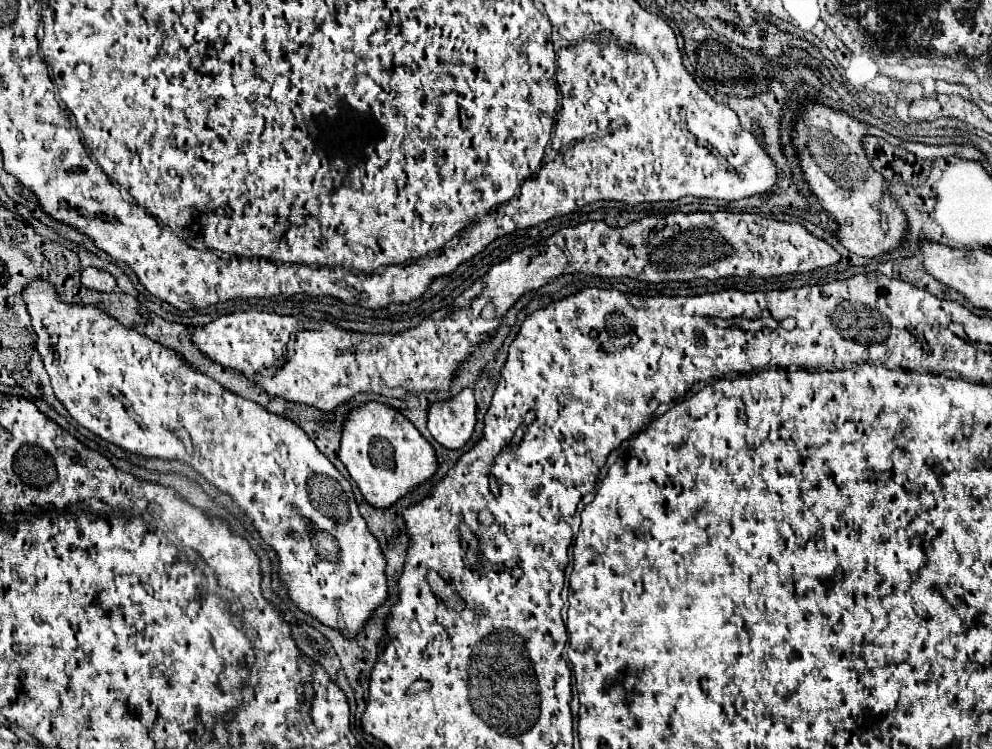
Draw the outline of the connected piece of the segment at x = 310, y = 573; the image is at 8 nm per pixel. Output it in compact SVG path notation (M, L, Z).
M36 280L32 284L26 286L24 290L24 302L28 306L30 318L32 318L32 326L38 334L38 352L44 360L46 372L52 380L52 388L56 398L66 406L66 410L70 412L70 416L82 424L84 428L88 428L90 432L94 432L96 436L100 436L106 442L112 442L116 446L120 446L122 450L130 452L130 454L138 454L144 458L162 458L162 460L182 460L188 466L192 466L194 472L202 474L212 486L216 486L220 492L228 494L232 498L232 502L252 520L252 526L258 530L258 534L262 536L262 540L272 546L278 554L278 574L280 574L280 582L286 586L290 600L294 602L296 608L300 608L302 612L310 614L312 618L316 618L318 622L322 622L324 626L330 626L338 632L342 632L348 638L356 638L356 634L364 628L364 624L370 620L372 612L384 604L384 600L388 598L388 586L386 586L386 562L384 562L384 554L380 550L380 544L376 542L376 538L372 536L372 532L368 530L364 518L358 512L358 504L354 500L352 494L352 486L350 482L334 468L334 464L316 448L316 444L304 434L304 430L300 430L300 426L296 426L292 420L284 420L282 416L270 414L268 410L264 410L262 406L258 406L256 402L244 400L238 394L232 394L228 390L224 390L218 382L214 382L212 378L192 370L190 364L184 364L172 350L168 350L162 344L156 344L154 340L144 338L142 334L124 328L120 322L116 322L112 316L102 314L96 306L70 306L58 300L56 290L52 288L52 284L48 286L48 282L44 280Z

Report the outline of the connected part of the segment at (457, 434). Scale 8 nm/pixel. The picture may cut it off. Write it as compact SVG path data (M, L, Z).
M470 388L462 390L448 402L436 402L428 410L428 430L444 448L458 450L474 434L476 400Z

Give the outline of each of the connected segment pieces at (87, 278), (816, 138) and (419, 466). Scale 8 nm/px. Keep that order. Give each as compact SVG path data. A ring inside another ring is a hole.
M84 268L80 282L86 288L98 290L98 292L112 292L116 286L116 278L104 270L98 270L98 268Z
M818 102L804 104L800 110L800 120L794 126L794 146L800 156L802 172L806 182L810 184L812 192L818 196L822 206L828 214L838 222L838 238L842 246L850 252L876 258L884 252L892 252L900 248L908 238L908 222L906 214L888 192L888 182L880 174L876 174L864 154L860 142L864 136L878 136L894 146L902 146L912 152L920 160L936 160L942 156L960 156L960 158L974 158L972 146L926 146L916 142L902 142L888 132L882 132L874 126L862 124L850 118L844 112L836 112L828 106Z
M368 402L348 414L342 430L340 460L358 484L364 500L374 508L390 508L438 470L438 458L430 442L408 418L378 402Z

